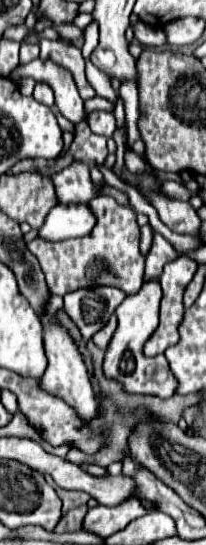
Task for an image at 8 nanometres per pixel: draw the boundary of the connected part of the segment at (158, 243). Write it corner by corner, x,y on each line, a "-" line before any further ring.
154,231
154,239
152,239
152,249
146,257
146,271
144,271
144,283
158,279
162,273
162,267
170,261
174,261
174,257
178,257
178,253
174,251
174,247
160,235

